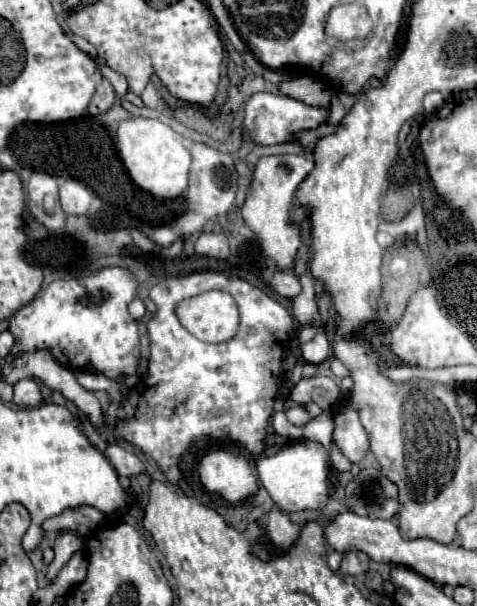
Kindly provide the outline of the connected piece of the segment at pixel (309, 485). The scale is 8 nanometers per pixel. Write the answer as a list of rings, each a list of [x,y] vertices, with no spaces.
[[[308,439],[294,441],[272,455],[262,455],[256,461],[256,467],[268,495],[282,511],[290,513],[290,511],[302,511],[302,509],[324,509],[324,505],[328,503],[330,457],[320,443],[314,443]]]

